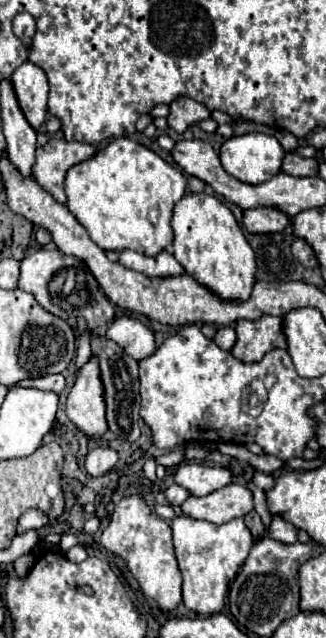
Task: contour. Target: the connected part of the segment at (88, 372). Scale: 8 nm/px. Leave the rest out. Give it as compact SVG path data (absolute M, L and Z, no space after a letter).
M93 357L81 369L67 397L67 417L89 441L99 441L107 431L103 383L99 379L99 363Z

